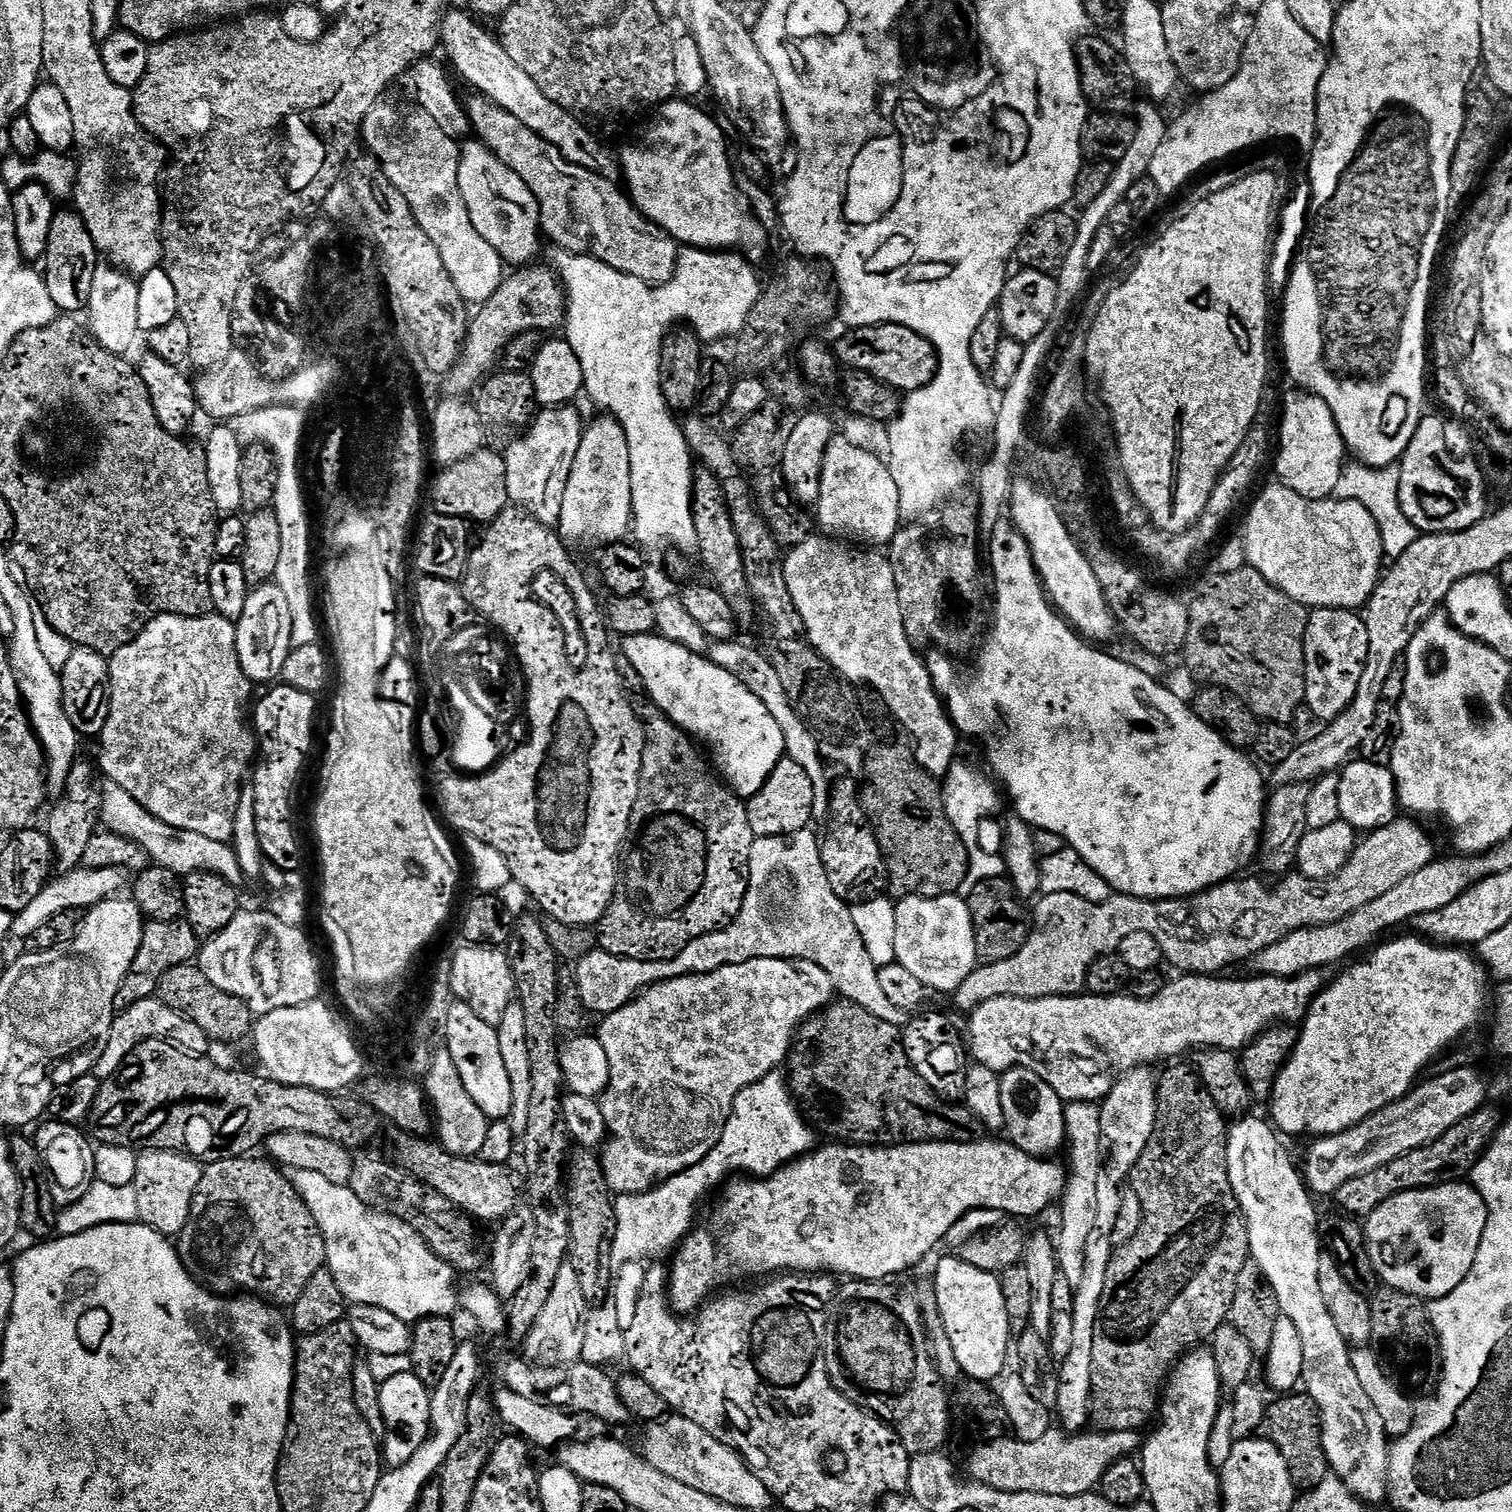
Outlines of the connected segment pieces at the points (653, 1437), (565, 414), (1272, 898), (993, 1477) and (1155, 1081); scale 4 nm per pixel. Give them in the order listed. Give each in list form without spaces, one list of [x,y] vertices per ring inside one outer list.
[[[679,1414],[679,1415],[680,1416],[670,1417],[669,1420],[665,1422],[665,1424],[654,1425],[653,1428],[650,1429],[648,1432],[648,1452],[649,1453],[647,1452],[647,1455],[651,1457],[653,1461],[655,1461],[658,1467],[662,1469],[666,1474],[670,1474],[674,1478],[678,1478],[678,1482],[686,1482],[686,1486],[694,1486],[698,1490],[702,1490],[706,1494],[710,1494],[711,1496],[714,1496],[724,1502],[730,1502],[731,1504],[734,1504],[736,1506],[746,1506],[750,1510],[756,1510],[756,1508],[770,1507],[772,1504],[772,1492],[770,1489],[767,1488],[766,1485],[764,1485],[765,1477],[753,1471],[752,1468],[749,1467],[744,1457],[741,1456],[740,1452],[737,1451],[737,1449],[733,1447],[731,1443],[730,1445],[723,1444],[723,1442],[720,1441],[719,1438],[716,1437],[714,1433],[712,1433],[715,1431],[709,1430],[707,1427],[705,1427],[703,1423],[701,1423],[701,1421],[697,1419],[693,1419],[691,1416],[687,1414]]]
[[[567,404],[546,408],[542,414],[540,412],[535,417],[537,420],[529,434],[520,439],[514,451],[508,454],[509,469],[514,473],[515,479],[517,476],[520,480],[521,488],[530,492],[534,498],[547,496],[552,476],[557,476],[556,480],[561,487],[565,488],[569,484],[586,427],[586,420],[572,407],[574,406]]]
[[[1403,818],[1395,819],[1388,827],[1369,831],[1364,837],[1357,843],[1355,852],[1342,871],[1325,876],[1323,879],[1306,877],[1303,874],[1297,876],[1288,874],[1277,879],[1277,884],[1267,884],[1264,880],[1248,880],[1245,884],[1232,882],[1227,886],[1211,889],[1210,894],[1200,894],[1200,924],[1204,924],[1204,928],[1200,928],[1200,956],[1192,960],[1192,964],[1196,964],[1196,974],[1223,973],[1225,971],[1223,968],[1228,968],[1239,960],[1251,961],[1262,950],[1282,942],[1282,938],[1298,930],[1338,922],[1354,914],[1354,910],[1362,910],[1362,906],[1370,906],[1374,898],[1382,898],[1382,894],[1386,894],[1386,890],[1394,890],[1394,886],[1398,886],[1402,878],[1422,870],[1422,866],[1430,863],[1430,856],[1427,856],[1427,834],[1418,825],[1411,824]]]
[[[1051,1428],[1042,1438],[1024,1441],[1003,1436],[981,1443],[968,1460],[967,1475],[976,1483],[990,1485],[1000,1492],[1044,1493],[1056,1497],[1074,1497],[1098,1488],[1108,1470],[1122,1456],[1137,1451],[1137,1433],[1120,1428],[1106,1434],[1072,1433]]]
[[[1141,1065],[1124,1076],[1106,1098],[1106,1104],[1111,1108],[1111,1118],[1103,1125],[1103,1135],[1108,1143],[1108,1157],[1104,1166],[1107,1170],[1120,1172],[1120,1176],[1125,1180],[1132,1174],[1134,1166],[1139,1165],[1143,1159],[1138,1152],[1147,1153],[1148,1142],[1156,1128],[1160,1090],[1160,1080],[1156,1070],[1151,1065]]]

